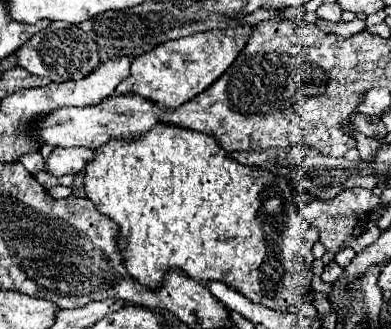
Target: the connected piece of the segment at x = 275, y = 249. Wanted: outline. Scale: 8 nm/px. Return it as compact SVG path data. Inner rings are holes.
M157 122L141 138L135 138L135 140L121 140L121 138L109 140L107 144L103 144L101 148L95 150L95 158L85 168L85 194L101 214L109 216L113 222L117 222L121 226L121 234L119 234L121 242L119 244L123 248L125 266L127 266L127 270L129 270L129 274L133 278L147 284L149 288L157 288L161 284L161 280L163 280L163 274L169 268L181 268L191 278L195 278L199 282L221 280L221 282L229 284L231 288L245 294L247 298L251 298L257 304L263 304L263 306L267 306L271 310L287 312L287 308L297 304L301 294L311 284L311 276L313 276L311 262L315 260L313 254L311 254L311 248L319 240L319 232L315 228L311 228L311 232L309 232L307 222L303 218L299 218L299 210L295 210L295 198L293 198L293 190L291 190L289 182L283 176L275 176L271 170L265 170L265 168L259 168L259 166L245 166L245 164L233 160L229 156L229 152L219 144L219 140L215 136L211 136L211 134L179 128L179 126L173 126L173 124L167 124L167 122Z

